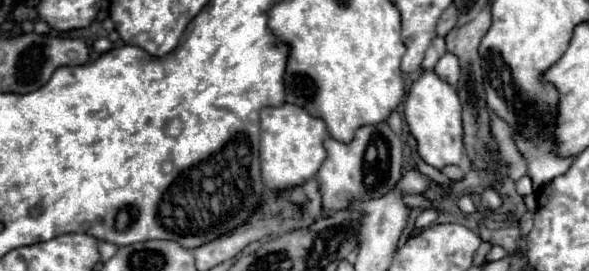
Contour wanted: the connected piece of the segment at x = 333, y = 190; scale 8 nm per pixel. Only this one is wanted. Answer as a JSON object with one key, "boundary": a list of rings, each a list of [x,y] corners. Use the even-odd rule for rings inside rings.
{"boundary":[[[387,121],[377,125],[361,125],[349,143],[327,137],[323,145],[327,149],[327,159],[323,161],[317,179],[323,193],[323,207],[327,211],[345,209],[353,201],[385,195],[403,173],[403,143]]]}

